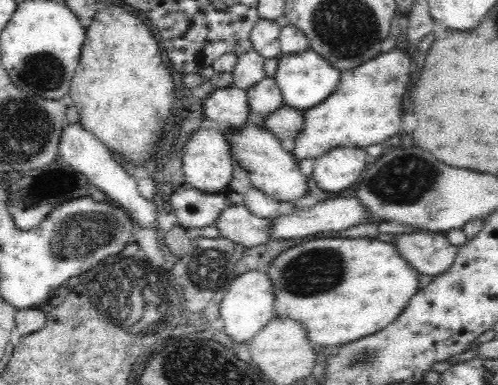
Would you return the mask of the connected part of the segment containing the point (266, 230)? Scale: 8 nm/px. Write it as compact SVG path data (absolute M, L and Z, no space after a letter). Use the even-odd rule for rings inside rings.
M245 204L227 207L215 222L223 239L229 239L243 248L267 244L271 239L270 226L275 218L255 216Z

